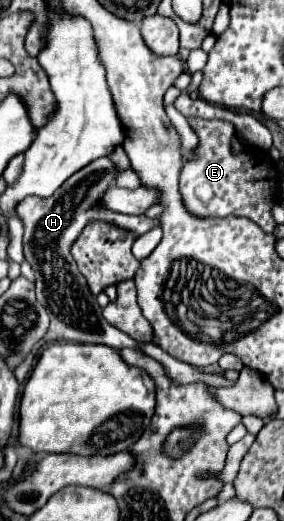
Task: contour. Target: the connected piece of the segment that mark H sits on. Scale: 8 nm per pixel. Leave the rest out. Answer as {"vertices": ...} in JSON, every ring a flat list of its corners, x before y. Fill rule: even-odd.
{"vertices":[[99,158,85,166,81,172,73,174,51,198,37,198,29,196,17,206,17,214,23,222,25,234,23,234,23,252,25,260,31,264,35,272,35,292,37,300,45,306,51,318,51,326,41,340,45,342,81,342,81,344,105,344,111,348,135,348,139,350,137,342,129,338,125,332,113,328,105,318,101,316,101,306,97,304,95,296,91,294,85,276,79,272,73,256,71,246,81,234,81,230,93,222,103,220,109,224,115,224,117,228,129,230,135,236,145,234,153,226,159,226,157,220,151,220,147,216,127,216,127,214,115,214,109,210,99,210,97,202,101,194,115,182,117,172,109,158]]}

